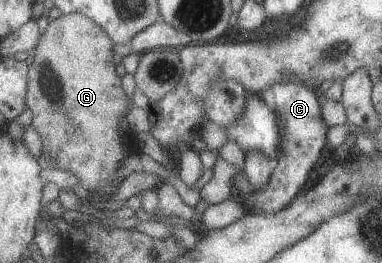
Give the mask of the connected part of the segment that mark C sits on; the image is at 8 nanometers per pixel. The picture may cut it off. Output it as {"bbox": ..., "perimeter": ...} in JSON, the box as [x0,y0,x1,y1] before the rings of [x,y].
{"bbox":[244,75,331,214],"perimeter":[[[295,75],[289,81],[281,81],[269,87],[269,99],[271,97],[275,103],[275,111],[279,113],[279,121],[281,121],[283,153],[281,153],[281,159],[274,164],[275,169],[269,187],[263,191],[254,191],[251,195],[244,195],[244,197],[250,210],[276,214],[295,201],[303,185],[309,181],[309,175],[321,157],[321,150],[331,146],[329,144],[329,125],[323,121],[320,96],[316,89],[305,85]]]}

